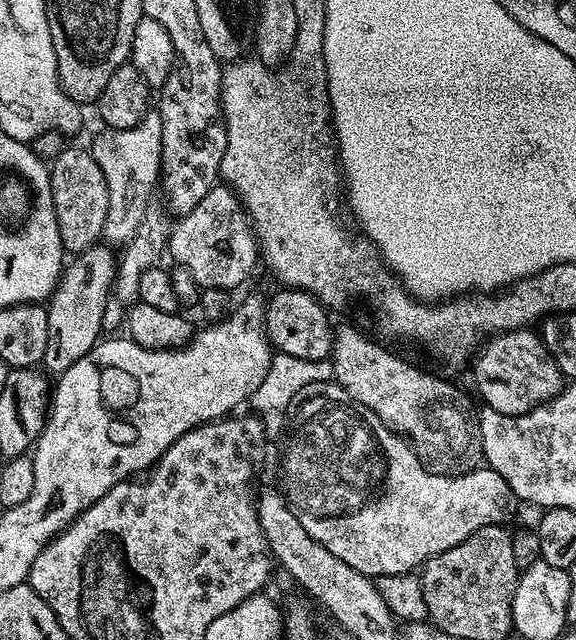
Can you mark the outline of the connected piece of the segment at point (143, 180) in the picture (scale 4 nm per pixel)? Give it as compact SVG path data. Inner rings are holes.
M151 112L143 118L140 124L136 124L127 130L119 130L113 137L114 139L111 142L106 142L103 146L93 147L92 153L96 164L100 164L100 172L104 172L104 180L108 184L108 200L110 203L108 204L108 220L106 221L104 238L107 243L121 248L136 232L140 207L147 201L145 198L149 196L150 189L153 186L155 189L160 180L162 173L162 118L157 112Z

